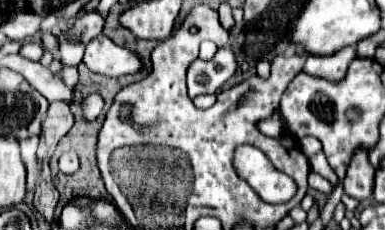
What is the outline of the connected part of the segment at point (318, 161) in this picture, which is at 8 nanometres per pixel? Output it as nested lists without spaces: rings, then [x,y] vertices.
[[[319,151],[317,155],[313,155],[311,159],[311,171],[313,173],[319,173],[321,177],[325,177],[331,185],[335,185],[337,183],[337,175],[333,173],[333,169],[329,167],[329,163],[327,163],[327,159],[325,159],[325,155],[323,155],[323,151]]]

